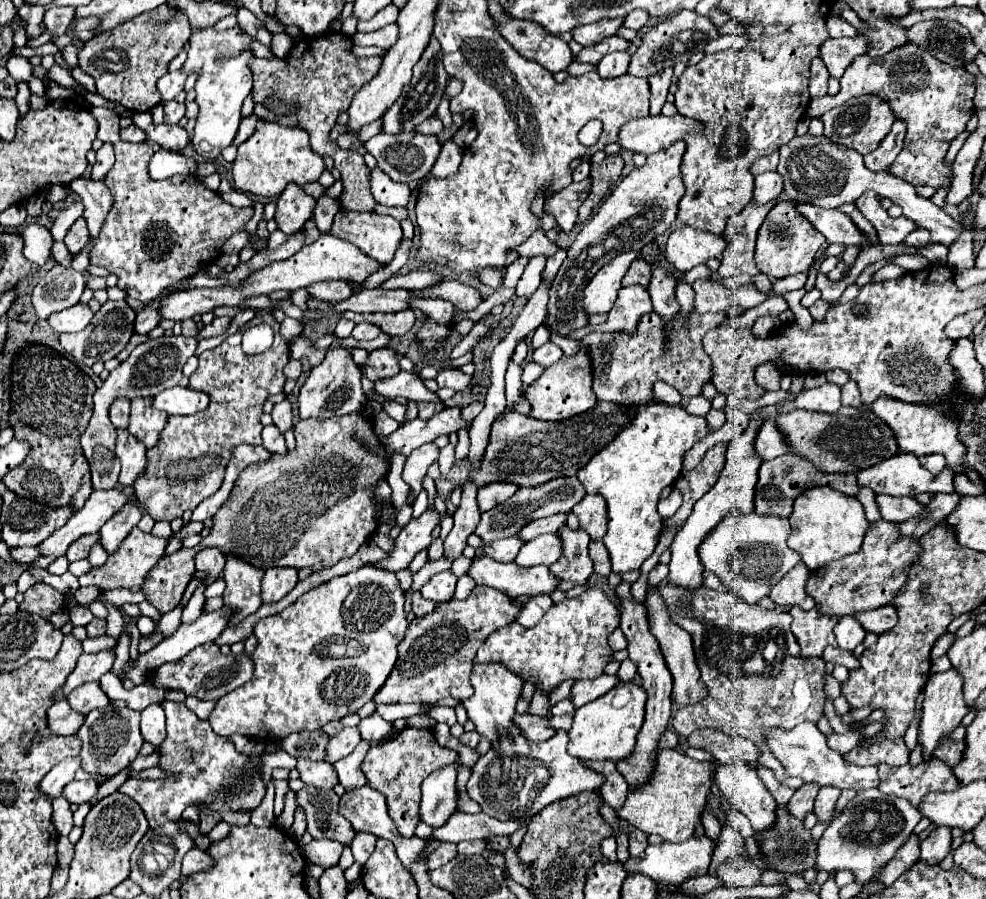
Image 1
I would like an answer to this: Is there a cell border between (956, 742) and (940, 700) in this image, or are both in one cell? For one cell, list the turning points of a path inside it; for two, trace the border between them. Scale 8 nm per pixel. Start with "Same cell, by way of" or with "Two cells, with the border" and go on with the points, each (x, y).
Two cells, with the border (935, 758), (935, 750), (961, 724)

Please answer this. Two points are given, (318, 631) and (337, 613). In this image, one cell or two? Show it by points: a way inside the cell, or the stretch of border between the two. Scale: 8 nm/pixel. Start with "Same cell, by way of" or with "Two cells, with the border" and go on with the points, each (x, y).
Same cell, by way of (328, 625)

